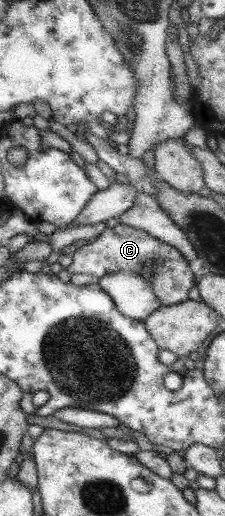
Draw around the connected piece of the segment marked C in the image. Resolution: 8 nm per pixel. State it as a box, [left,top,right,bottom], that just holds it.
[66,224,198,306]

